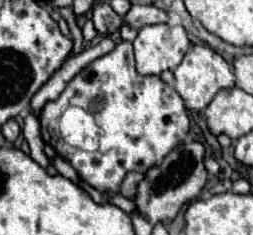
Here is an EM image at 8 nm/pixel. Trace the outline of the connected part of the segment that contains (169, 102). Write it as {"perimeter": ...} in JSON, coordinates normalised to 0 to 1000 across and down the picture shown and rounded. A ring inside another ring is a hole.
{"perimeter":[[[474,179],[435,230],[411,230],[387,255],[372,255],[356,281],[324,289],[277,340],[277,357],[261,357],[261,374],[229,409],[229,426],[182,434],[158,477],[158,562],[166,562],[174,613],[198,613],[221,638],[221,655],[261,672],[292,706],[292,723],[316,740],[316,757],[340,783],[356,783],[372,809],[387,809],[411,834],[466,817],[498,732],[561,732],[569,740],[609,698],[632,698],[672,638],[688,638],[704,613],[719,613],[735,596],[743,545],[751,545],[751,511],[743,511],[735,451],[727,451],[727,426],[711,417],[711,400],[680,366],[648,357],[625,323],[561,323],[538,306],[522,179]],[[269,451],[316,451],[379,494],[387,536],[411,553],[411,579],[395,587],[395,630],[379,647],[324,647],[308,630],[269,621],[245,596],[245,579],[229,562],[229,502],[245,494],[245,477]]]}

